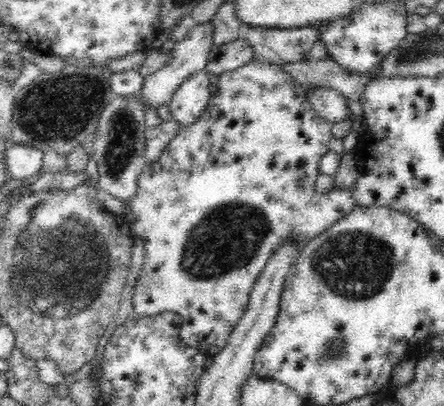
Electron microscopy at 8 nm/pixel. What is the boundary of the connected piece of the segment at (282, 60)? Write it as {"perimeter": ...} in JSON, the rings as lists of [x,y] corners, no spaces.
{"perimeter":[[[306,26],[298,29],[249,27],[245,40],[255,50],[257,58],[277,65],[305,61],[318,36],[318,29]]]}

